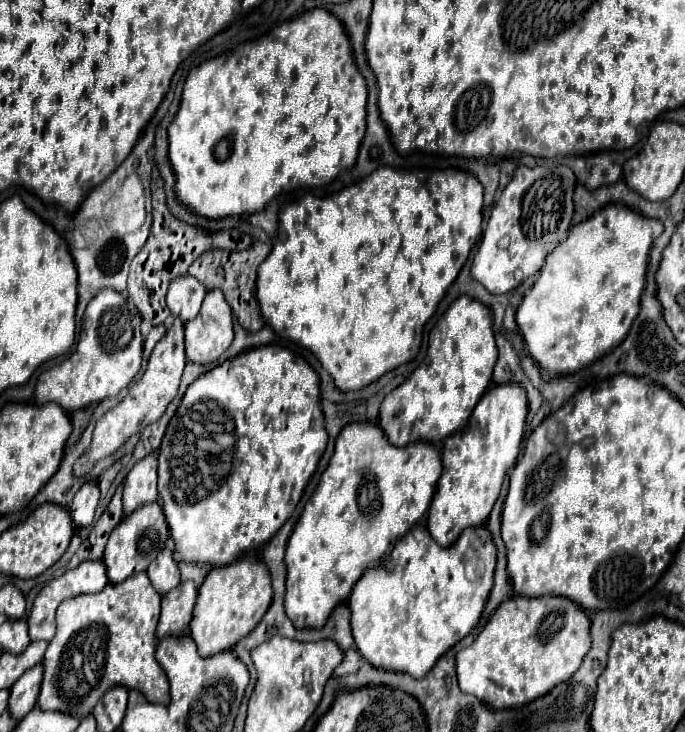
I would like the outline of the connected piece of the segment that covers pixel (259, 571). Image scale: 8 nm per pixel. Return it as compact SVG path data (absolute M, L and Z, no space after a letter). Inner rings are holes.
M242 556L230 566L212 568L204 578L194 606L190 634L200 656L212 656L220 650L234 648L238 640L254 630L272 602L272 582L266 564L256 556Z

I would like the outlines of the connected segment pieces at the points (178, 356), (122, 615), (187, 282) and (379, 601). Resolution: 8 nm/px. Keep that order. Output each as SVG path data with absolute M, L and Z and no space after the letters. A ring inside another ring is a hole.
M174 318L172 324L168 326L166 334L160 338L160 342L154 346L152 350L152 356L148 360L148 366L146 366L146 372L142 374L142 378L130 386L128 394L132 398L124 398L118 406L114 406L110 412L106 412L98 424L96 424L96 430L94 430L94 440L90 444L90 450L76 462L74 466L74 476L82 476L86 474L96 460L100 458L106 458L110 456L112 452L116 452L124 440L128 440L132 434L144 430L148 424L156 422L166 406L172 402L172 398L176 396L176 390L178 390L178 384L180 384L180 376L182 376L182 370L186 366L186 352L184 352L184 322L180 318Z
M138 572L120 584L106 584L102 592L80 594L76 598L64 600L56 610L56 636L48 644L44 658L44 680L38 698L42 710L60 710L66 714L86 716L92 712L94 704L110 686L126 686L128 690L138 690L148 702L166 704L170 702L168 678L154 658L156 652L156 624L160 616L160 594L150 584L146 572Z
M186 274L182 278L174 278L166 294L166 302L172 316L180 316L184 322L188 322L200 312L204 294L206 294L206 288L202 286L202 282Z
M486 526L466 528L448 548L438 546L428 528L410 528L400 544L394 546L388 562L382 564L382 572L378 572L378 568L366 570L366 574L354 584L348 598L348 608L352 610L352 636L360 654L374 668L408 672L414 678L426 676L436 660L478 624L486 598L492 590L494 566L496 546Z

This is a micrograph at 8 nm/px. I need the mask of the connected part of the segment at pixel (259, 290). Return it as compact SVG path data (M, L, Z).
M378 168L358 184L349 186L329 196L308 196L302 200L286 205L278 212L278 238L272 246L272 252L268 254L266 262L258 268L258 286L256 286L256 298L262 310L262 318L268 326L276 330L280 338L292 340L310 352L314 352L324 366L324 370L334 378L336 386L340 390L360 390L368 386L370 382L378 380L382 374L398 368L400 364L410 362L422 344L422 332L428 318L434 314L438 302L444 298L450 284L456 280L458 272L468 260L468 254L472 246L478 242L482 232L482 184L468 172L448 168L448 170L398 170L398 168Z

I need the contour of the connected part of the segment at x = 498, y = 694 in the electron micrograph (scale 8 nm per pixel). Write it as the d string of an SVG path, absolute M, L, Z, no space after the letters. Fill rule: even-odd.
M512 596L492 614L470 648L456 656L458 684L492 708L528 704L568 680L590 652L590 618L568 598Z

